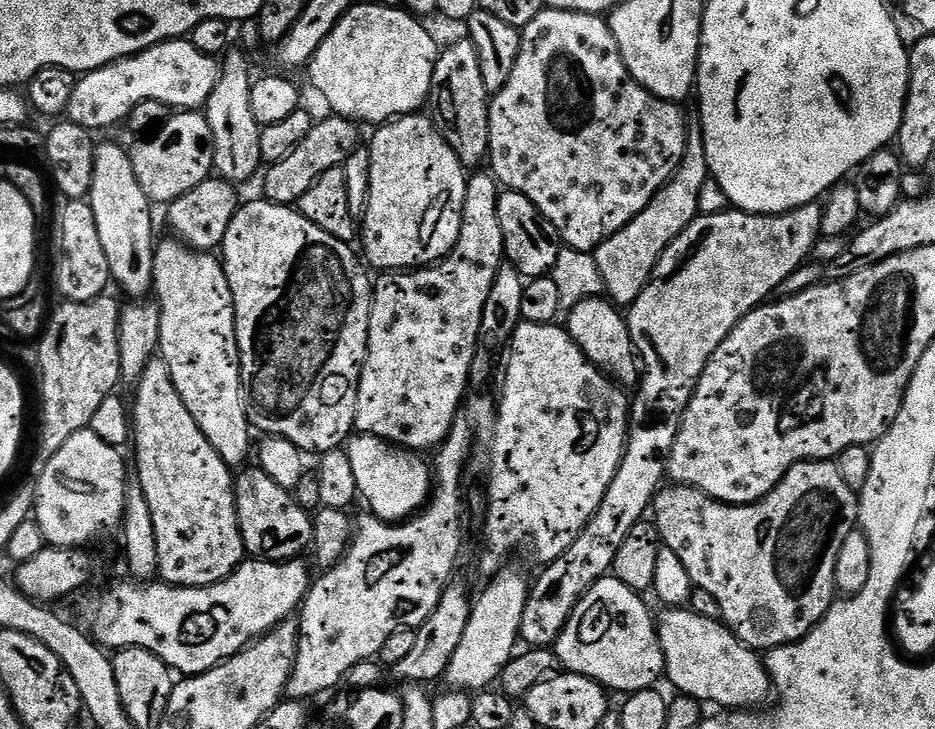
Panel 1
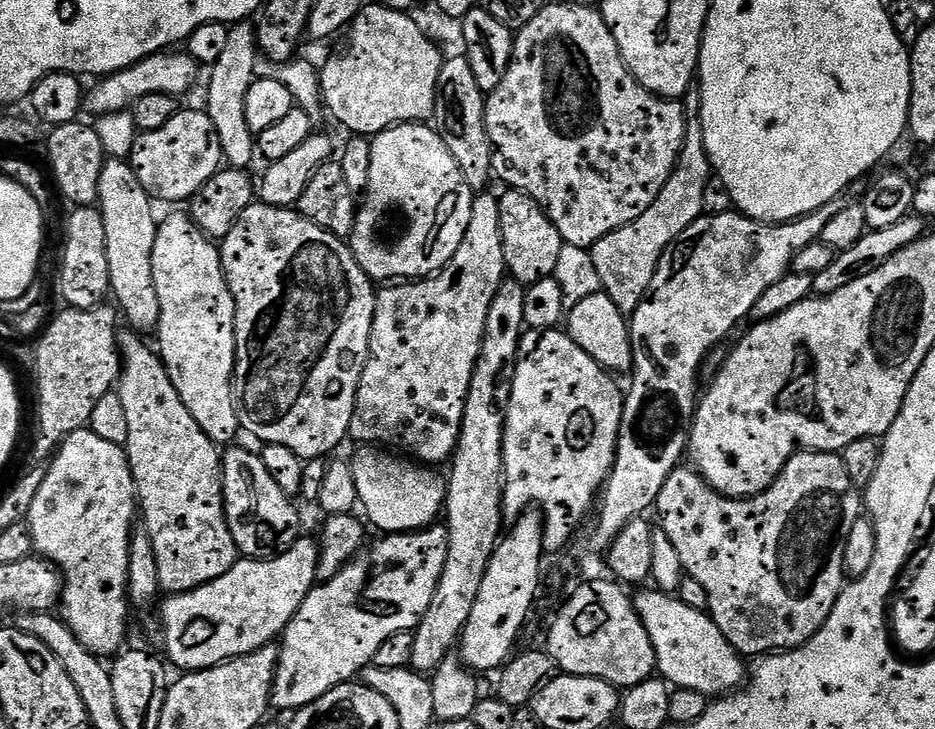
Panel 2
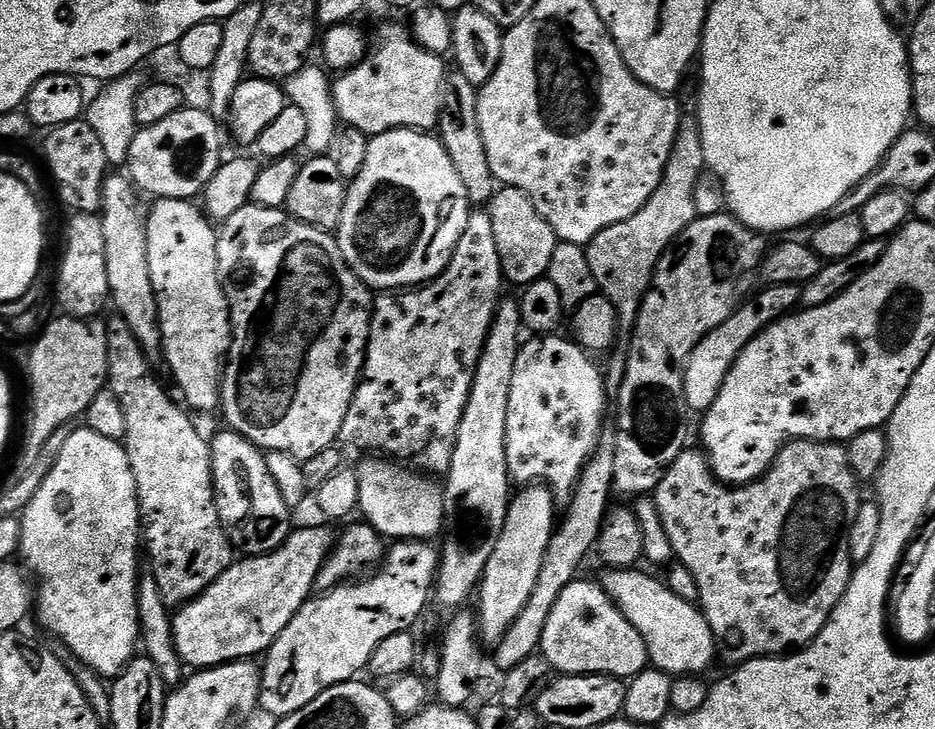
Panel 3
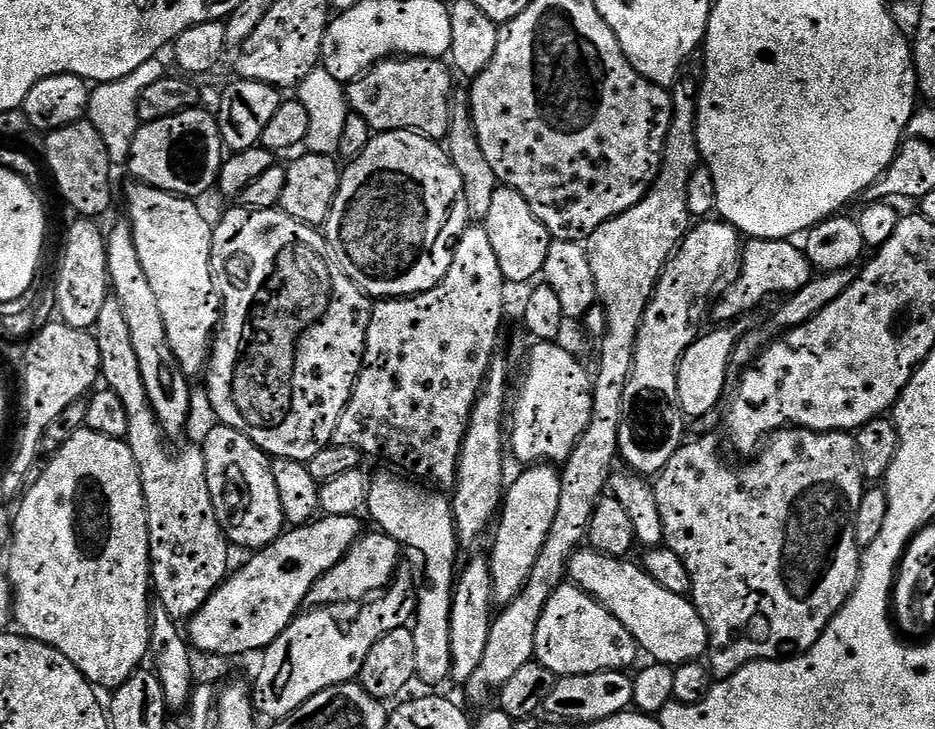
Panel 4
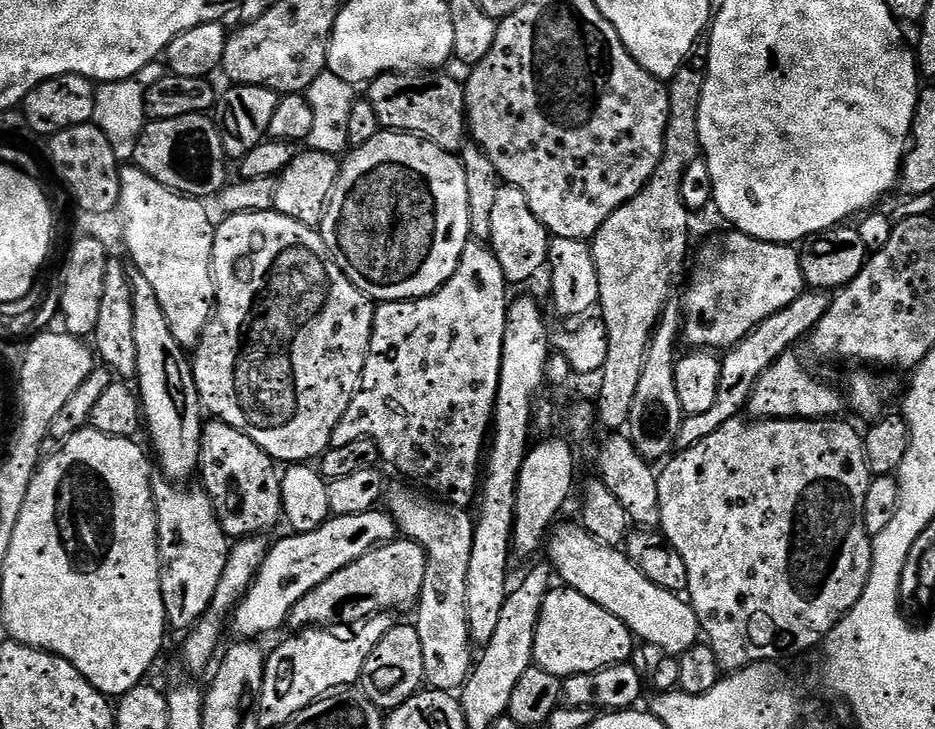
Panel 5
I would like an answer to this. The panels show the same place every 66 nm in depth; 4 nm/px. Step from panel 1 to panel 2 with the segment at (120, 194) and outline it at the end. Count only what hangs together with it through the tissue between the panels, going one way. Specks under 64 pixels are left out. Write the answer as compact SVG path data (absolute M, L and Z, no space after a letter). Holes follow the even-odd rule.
M105 159L102 178L98 178L98 207L102 214L102 226L106 230L106 262L110 266L110 296L115 307L128 319L127 327L141 334L155 333L160 326L158 290L154 290L154 238L158 216L152 213L153 197L138 182L131 163L127 159Z

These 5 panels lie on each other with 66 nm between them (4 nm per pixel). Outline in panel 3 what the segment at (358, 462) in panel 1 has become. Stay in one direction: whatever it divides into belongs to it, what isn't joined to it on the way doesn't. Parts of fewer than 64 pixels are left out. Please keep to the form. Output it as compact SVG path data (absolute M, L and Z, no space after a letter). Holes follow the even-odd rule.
M364 458L355 469L358 478L358 512L367 523L396 542L431 541L446 528L444 489L435 479L388 458Z

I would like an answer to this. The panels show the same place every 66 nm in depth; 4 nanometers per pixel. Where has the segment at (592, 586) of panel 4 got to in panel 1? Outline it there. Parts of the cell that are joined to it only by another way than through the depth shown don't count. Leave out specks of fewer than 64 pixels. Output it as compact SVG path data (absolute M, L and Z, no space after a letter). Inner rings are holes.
M664 608L656 620L656 633L664 655L666 680L676 687L677 693L692 696L705 705L717 704L720 710L748 710L752 704L760 704L770 696L768 670L763 659L760 660L753 649L747 648L736 635L720 620L702 618L698 613L683 608Z

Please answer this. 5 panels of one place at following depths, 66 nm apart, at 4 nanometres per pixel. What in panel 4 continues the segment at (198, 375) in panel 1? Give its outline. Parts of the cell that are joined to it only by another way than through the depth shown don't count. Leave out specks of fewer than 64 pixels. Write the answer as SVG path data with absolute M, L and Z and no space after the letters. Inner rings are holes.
M132 182L128 188L127 223L132 225L138 259L162 309L166 338L178 366L189 378L208 367L212 341L222 315L222 301L212 270L213 225L195 208L191 199L158 190L149 184Z

